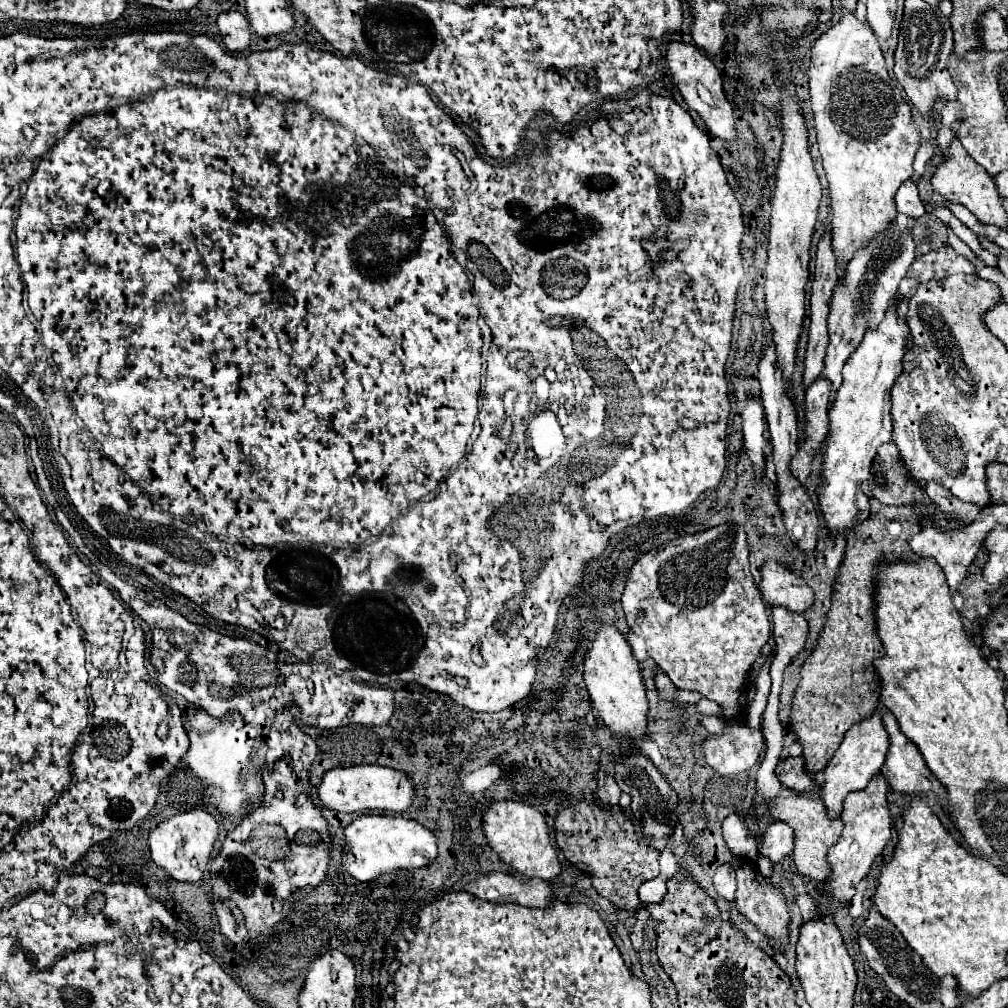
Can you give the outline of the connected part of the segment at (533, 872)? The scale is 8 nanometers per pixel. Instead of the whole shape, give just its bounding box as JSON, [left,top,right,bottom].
[482,801,562,879]

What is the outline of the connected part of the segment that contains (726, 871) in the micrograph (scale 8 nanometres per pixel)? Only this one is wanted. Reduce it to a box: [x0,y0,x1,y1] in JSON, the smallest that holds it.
[714,863,736,901]

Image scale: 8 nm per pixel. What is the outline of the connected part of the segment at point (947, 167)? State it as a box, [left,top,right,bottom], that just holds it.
[932,139,1006,229]

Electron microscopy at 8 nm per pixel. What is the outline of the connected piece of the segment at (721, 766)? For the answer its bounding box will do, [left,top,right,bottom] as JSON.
[622,523,770,777]

